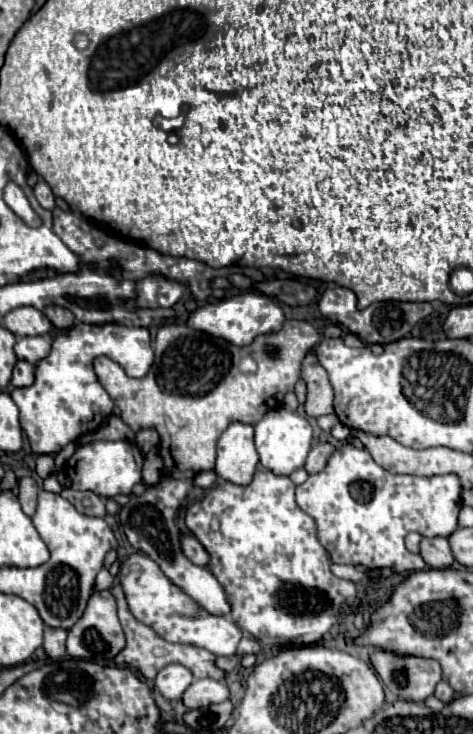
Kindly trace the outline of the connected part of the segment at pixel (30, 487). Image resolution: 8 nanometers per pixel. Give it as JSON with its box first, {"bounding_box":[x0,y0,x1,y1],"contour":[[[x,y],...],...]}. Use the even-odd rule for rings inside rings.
{"bounding_box":[19,477,37,517],"contour":[[[31,477],[19,479],[19,503],[23,513],[33,517],[37,509],[37,483]]]}

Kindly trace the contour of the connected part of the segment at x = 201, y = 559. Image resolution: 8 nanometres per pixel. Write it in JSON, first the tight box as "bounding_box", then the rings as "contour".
{"bounding_box":[183,535,209,567],"contour":[[[183,535],[183,553],[189,561],[193,561],[199,567],[209,567],[209,555],[203,549],[203,545],[193,535]]]}

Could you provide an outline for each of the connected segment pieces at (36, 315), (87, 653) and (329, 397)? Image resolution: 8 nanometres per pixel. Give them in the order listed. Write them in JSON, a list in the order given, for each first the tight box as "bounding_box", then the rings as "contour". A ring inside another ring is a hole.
[{"bounding_box":[3,307,51,337],"contour":[[[19,307],[3,317],[3,327],[17,337],[45,335],[51,329],[51,321],[35,307]]]},{"bounding_box":[67,591,125,665],"contour":[[[111,591],[93,593],[87,603],[87,609],[83,613],[83,619],[79,619],[79,623],[75,623],[75,627],[69,629],[67,653],[75,659],[93,661],[99,665],[111,665],[115,655],[119,655],[123,651],[123,647],[125,647],[125,635],[123,635],[121,623],[117,619],[115,597],[111,595]]]},{"bounding_box":[301,353,333,417],"contour":[[[315,353],[305,355],[301,363],[301,379],[307,385],[307,403],[305,403],[307,415],[321,417],[333,413],[333,391],[327,373],[323,371]]]}]

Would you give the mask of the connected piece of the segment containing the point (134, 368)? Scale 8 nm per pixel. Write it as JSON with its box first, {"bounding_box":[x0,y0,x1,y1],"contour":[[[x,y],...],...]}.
{"bounding_box":[11,323,153,453],"contour":[[[79,323],[61,331],[49,355],[35,369],[35,383],[21,389],[11,389],[11,399],[19,407],[21,427],[27,433],[33,453],[59,453],[67,443],[81,433],[93,431],[99,421],[105,421],[113,411],[113,401],[93,373],[93,359],[105,355],[119,363],[129,377],[145,377],[153,365],[151,337],[145,327],[125,327],[121,323],[85,325]]]}

